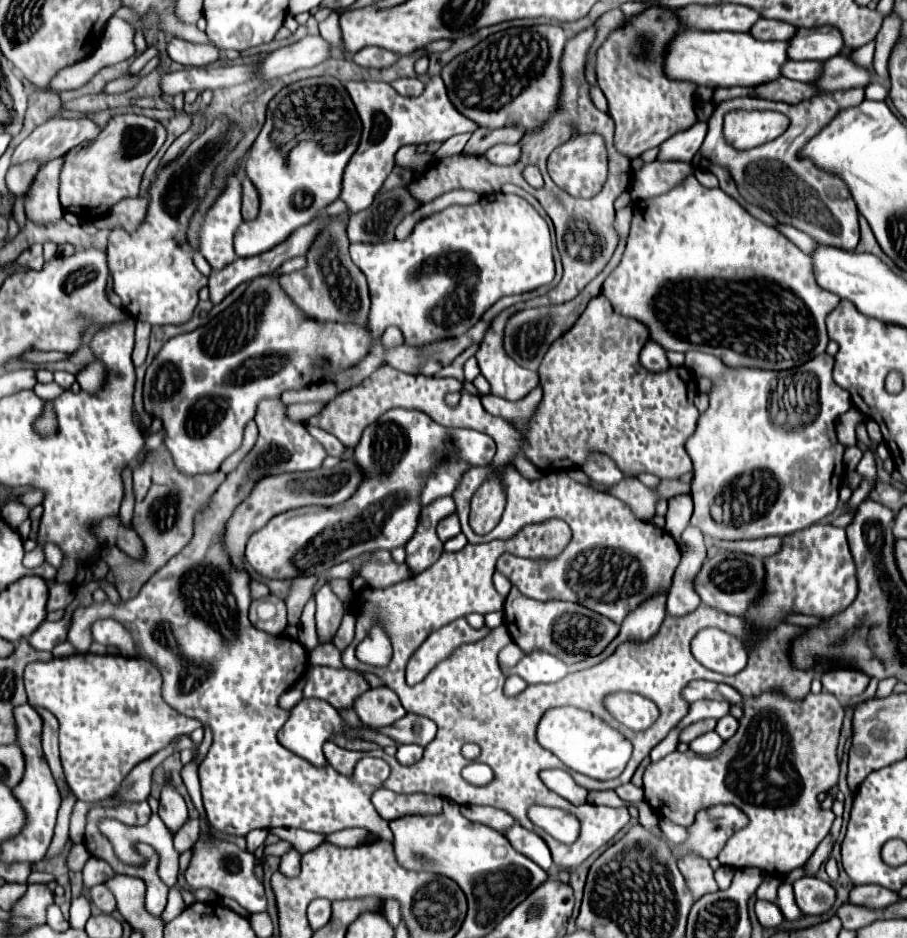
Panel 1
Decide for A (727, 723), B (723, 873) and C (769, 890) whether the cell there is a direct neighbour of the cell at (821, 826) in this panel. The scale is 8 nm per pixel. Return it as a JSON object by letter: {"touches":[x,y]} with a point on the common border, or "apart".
{"A":{"touches":[733,733]},"B":{"touches":[728,866]},"C":{"touches":[774,874]}}

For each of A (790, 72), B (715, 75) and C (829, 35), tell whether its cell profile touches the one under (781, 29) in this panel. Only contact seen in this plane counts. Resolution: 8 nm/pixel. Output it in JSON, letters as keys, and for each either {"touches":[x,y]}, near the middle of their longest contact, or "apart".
{"A":"apart","B":{"touches":[765,40]},"C":{"touches":[792,35]}}

